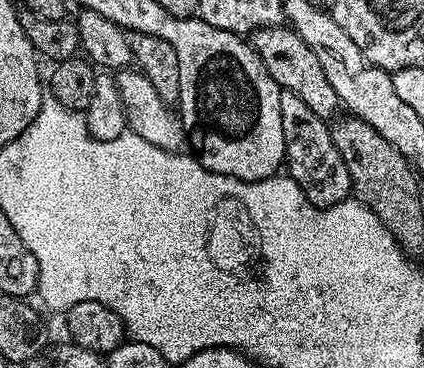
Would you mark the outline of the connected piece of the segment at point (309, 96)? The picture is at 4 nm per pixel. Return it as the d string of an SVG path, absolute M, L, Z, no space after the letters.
M289 26L259 28L253 33L252 43L270 77L285 91L296 94L296 98L300 98L300 102L305 102L322 120L329 121L335 115L333 112L339 111L338 95L328 82L328 74L324 74L324 66L320 66L320 58L312 54L304 38L296 35L293 28Z

